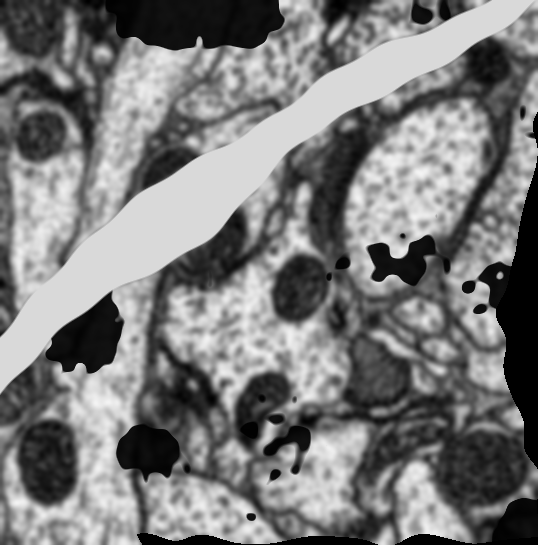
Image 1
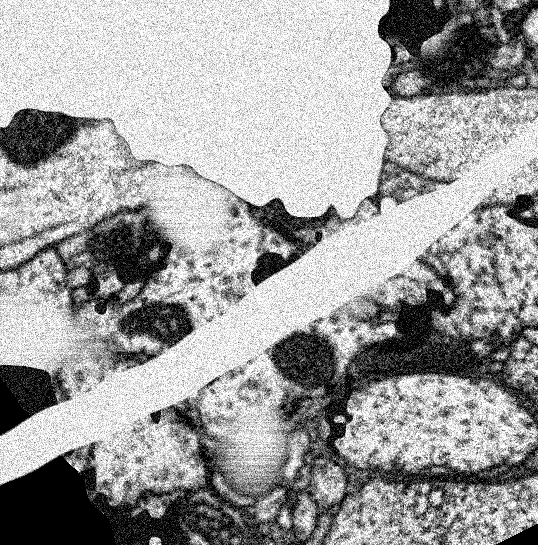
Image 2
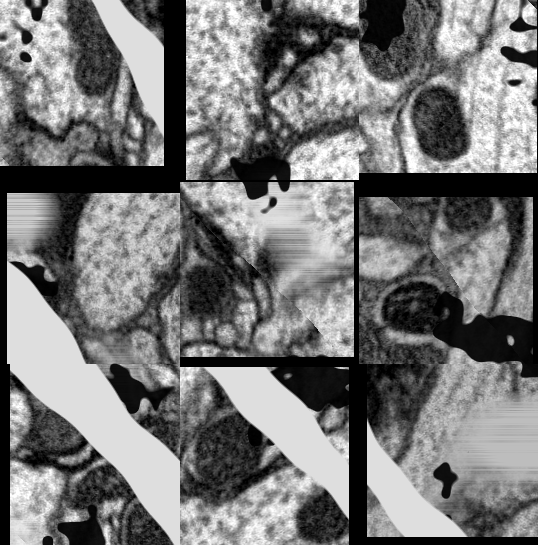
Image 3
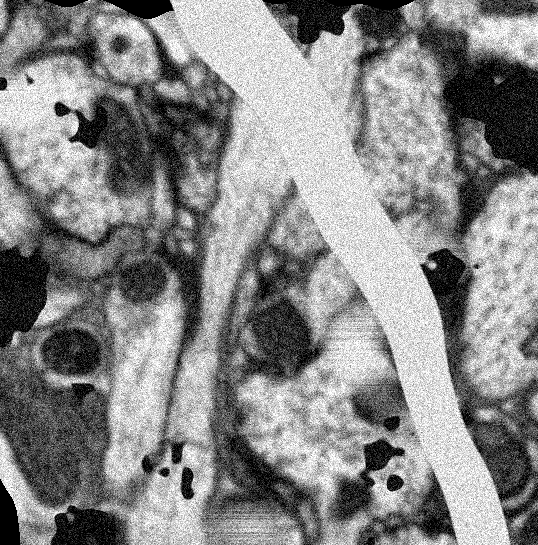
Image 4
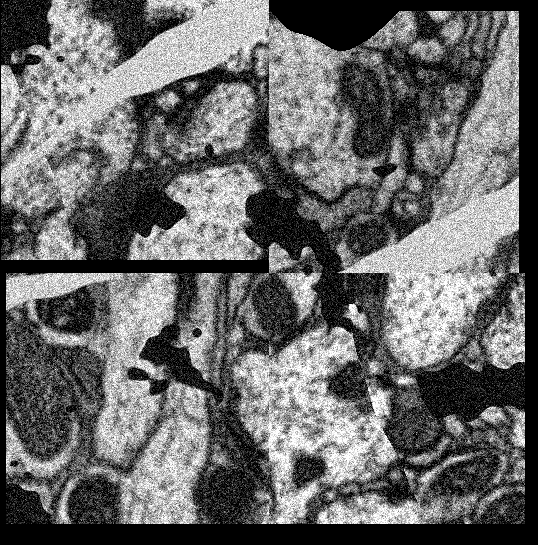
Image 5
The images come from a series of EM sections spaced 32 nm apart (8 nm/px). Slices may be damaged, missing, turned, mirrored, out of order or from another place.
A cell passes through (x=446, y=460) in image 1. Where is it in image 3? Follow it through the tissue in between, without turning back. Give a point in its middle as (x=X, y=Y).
(x=160, y=536)

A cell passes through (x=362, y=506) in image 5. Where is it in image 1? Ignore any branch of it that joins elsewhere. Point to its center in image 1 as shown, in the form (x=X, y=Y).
(x=313, y=468)

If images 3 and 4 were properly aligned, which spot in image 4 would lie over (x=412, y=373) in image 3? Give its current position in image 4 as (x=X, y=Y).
(x=204, y=128)

